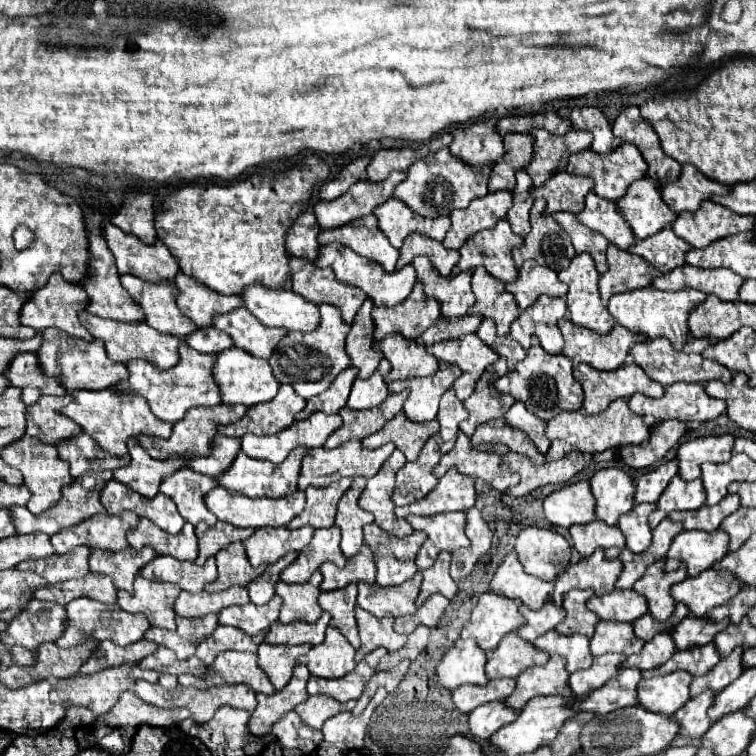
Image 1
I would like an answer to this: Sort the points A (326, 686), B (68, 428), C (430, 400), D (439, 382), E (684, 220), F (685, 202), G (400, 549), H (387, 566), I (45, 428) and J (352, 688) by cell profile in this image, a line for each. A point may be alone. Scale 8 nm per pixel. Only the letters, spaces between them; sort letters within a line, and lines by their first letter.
A J
B I
C D
E
F
G H

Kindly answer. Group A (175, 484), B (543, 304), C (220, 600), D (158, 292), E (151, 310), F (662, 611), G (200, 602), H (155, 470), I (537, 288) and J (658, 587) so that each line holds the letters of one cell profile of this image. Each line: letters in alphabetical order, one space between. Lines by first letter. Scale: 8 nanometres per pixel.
A
B
C G
D E
F J
H
I

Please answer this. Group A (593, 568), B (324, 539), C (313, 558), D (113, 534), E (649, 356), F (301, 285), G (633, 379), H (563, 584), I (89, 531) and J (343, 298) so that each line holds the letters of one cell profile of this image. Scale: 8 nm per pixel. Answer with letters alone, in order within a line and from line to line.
A H
B C
D I
E
F J
G

